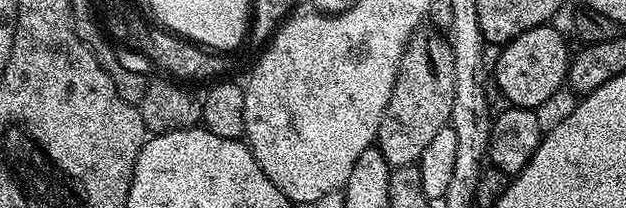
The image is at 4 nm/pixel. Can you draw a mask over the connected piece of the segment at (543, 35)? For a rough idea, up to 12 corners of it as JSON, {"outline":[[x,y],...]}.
{"outline":[[553,24],[504,43],[506,103],[541,108],[566,85],[571,49]]}

